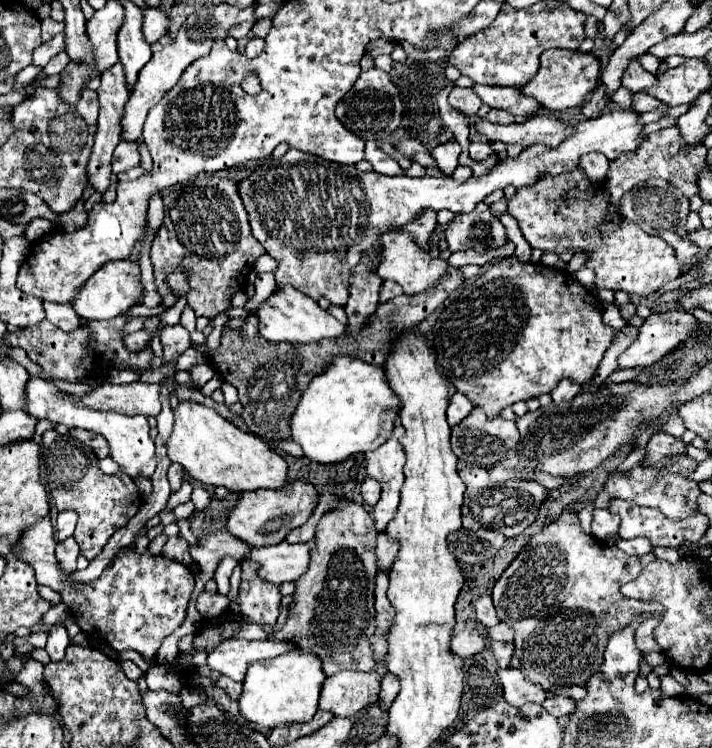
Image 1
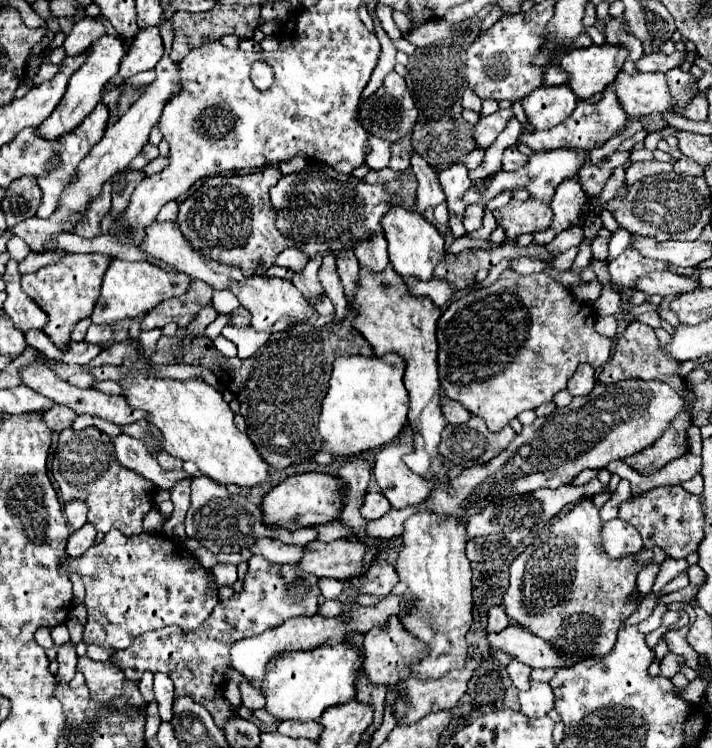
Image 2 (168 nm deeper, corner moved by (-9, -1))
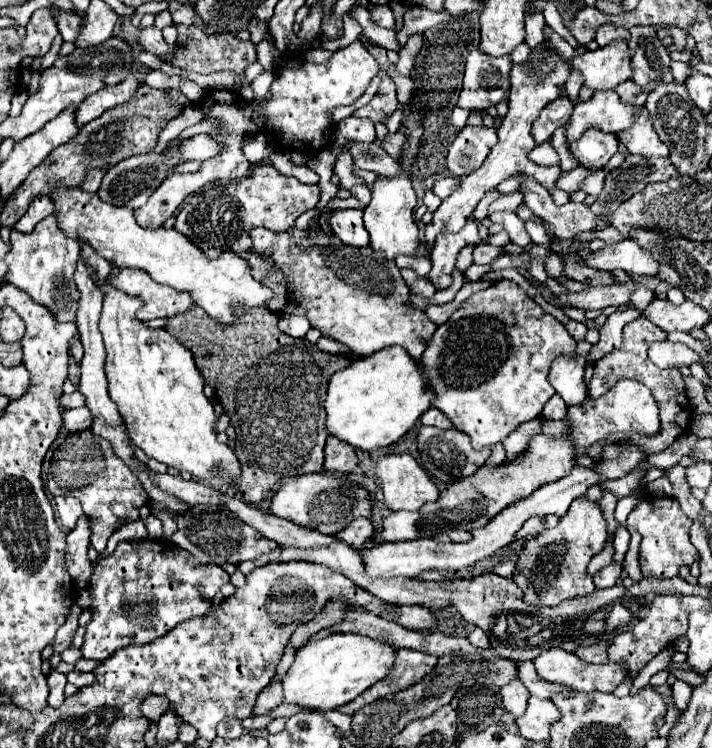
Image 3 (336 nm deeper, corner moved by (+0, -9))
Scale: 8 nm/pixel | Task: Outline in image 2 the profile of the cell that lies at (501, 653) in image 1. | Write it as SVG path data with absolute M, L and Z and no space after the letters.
M511 660L511 664L507 666L507 672L515 684L517 690L527 690L529 688L529 674L531 674L531 668L519 660Z

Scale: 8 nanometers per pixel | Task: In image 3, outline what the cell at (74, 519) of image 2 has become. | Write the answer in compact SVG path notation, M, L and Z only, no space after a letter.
M60 496L56 500L56 510L58 510L60 524L62 524L64 532L70 532L76 526L76 522L80 520L80 516L82 516L82 506L72 496L68 496L68 498Z

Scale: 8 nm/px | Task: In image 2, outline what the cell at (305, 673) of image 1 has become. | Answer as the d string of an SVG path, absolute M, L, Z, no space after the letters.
M321 644L313 650L285 652L265 668L263 690L267 710L277 720L317 720L329 706L345 704L357 696L355 680L363 672L363 652L349 644Z

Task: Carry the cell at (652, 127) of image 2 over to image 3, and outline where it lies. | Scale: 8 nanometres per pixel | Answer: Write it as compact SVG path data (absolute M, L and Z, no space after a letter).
M642 108L634 120L634 124L624 130L618 132L620 142L628 148L630 154L638 154L638 156L670 156L670 148L666 148L666 144L662 144L662 140L658 138L658 134L654 132L654 126L650 124L650 114L646 112L646 108Z

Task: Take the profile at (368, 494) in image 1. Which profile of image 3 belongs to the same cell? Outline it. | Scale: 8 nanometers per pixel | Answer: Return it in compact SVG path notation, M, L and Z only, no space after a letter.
M360 518L354 520L352 524L348 524L340 534L336 534L340 540L344 540L346 544L350 544L354 550L362 550L364 542L370 538L370 534L374 532L372 520L370 518Z

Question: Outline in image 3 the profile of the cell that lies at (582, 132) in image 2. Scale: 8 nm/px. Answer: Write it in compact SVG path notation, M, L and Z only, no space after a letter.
M598 128L586 130L578 140L568 144L576 160L586 168L602 168L618 150L618 138L610 132L598 132Z

